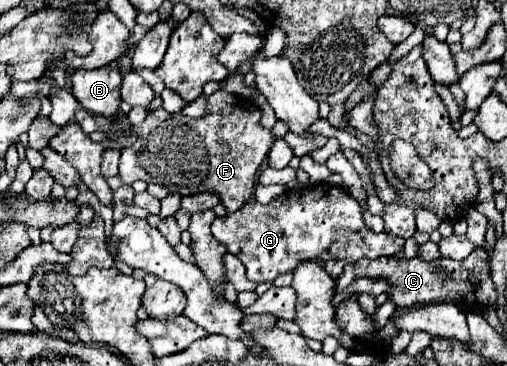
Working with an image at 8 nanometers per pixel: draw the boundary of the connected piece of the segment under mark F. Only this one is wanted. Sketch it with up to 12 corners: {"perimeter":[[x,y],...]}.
{"perimeter":[[220,90],[204,118],[148,112],[120,178],[228,212],[254,194],[276,136]]}

